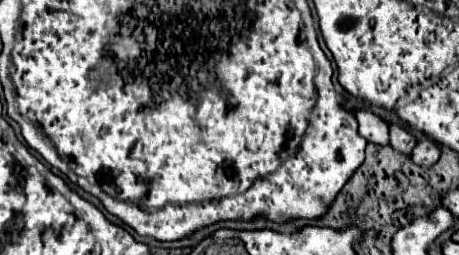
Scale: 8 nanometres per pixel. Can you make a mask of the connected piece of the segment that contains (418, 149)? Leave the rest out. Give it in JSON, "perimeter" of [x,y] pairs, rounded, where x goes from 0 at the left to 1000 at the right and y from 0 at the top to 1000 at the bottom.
{"perimeter":[[[941,545],[911,553],[911,569],[900,584],[898,627],[915,655],[941,655],[954,631],[954,616],[959,616],[959,584]]]}

